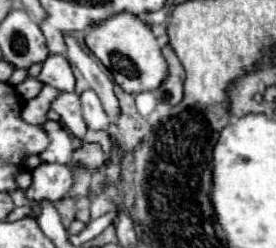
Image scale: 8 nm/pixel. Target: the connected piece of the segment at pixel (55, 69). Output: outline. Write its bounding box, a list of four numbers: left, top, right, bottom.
[37,54,75,92]

